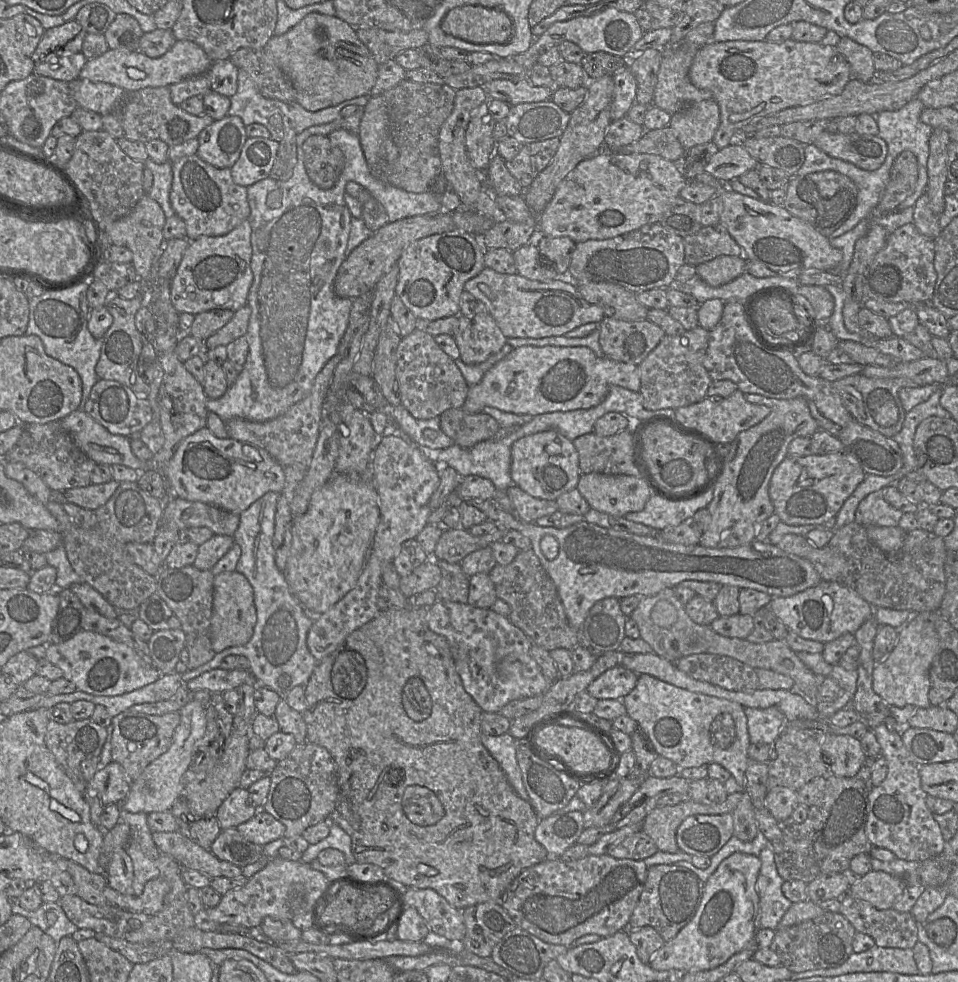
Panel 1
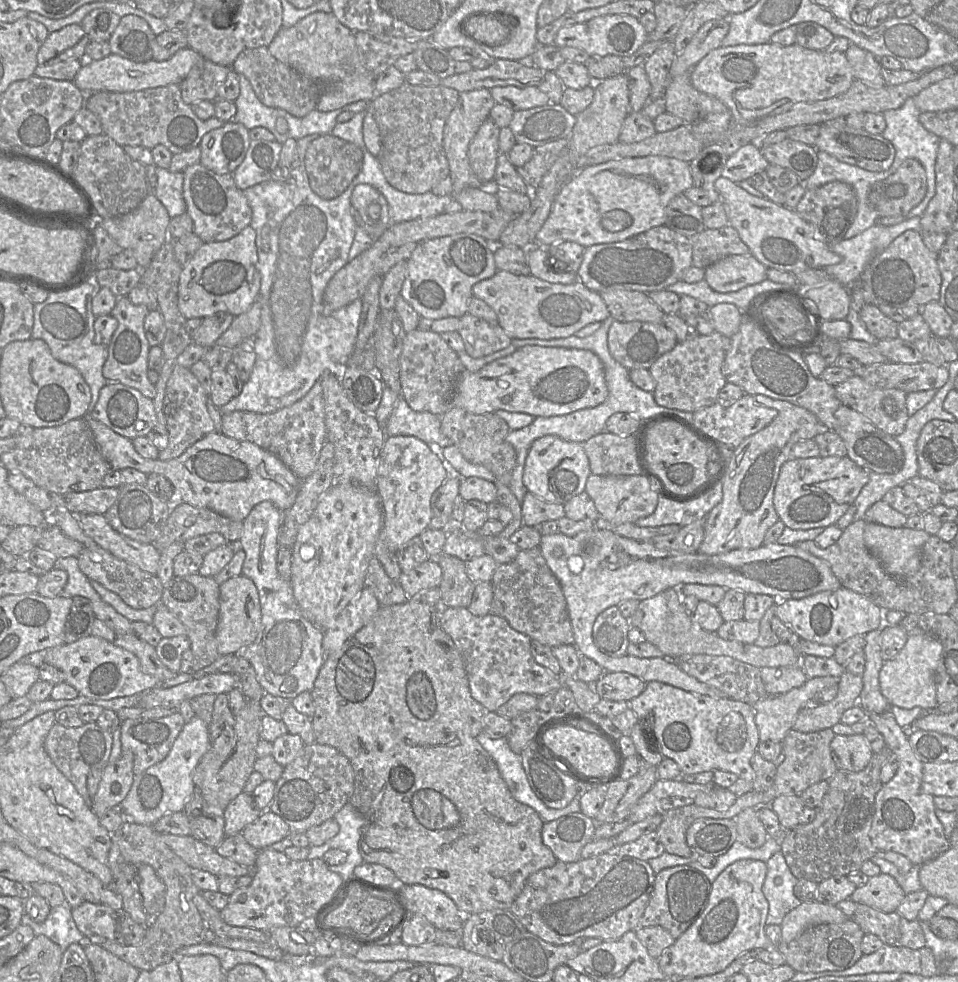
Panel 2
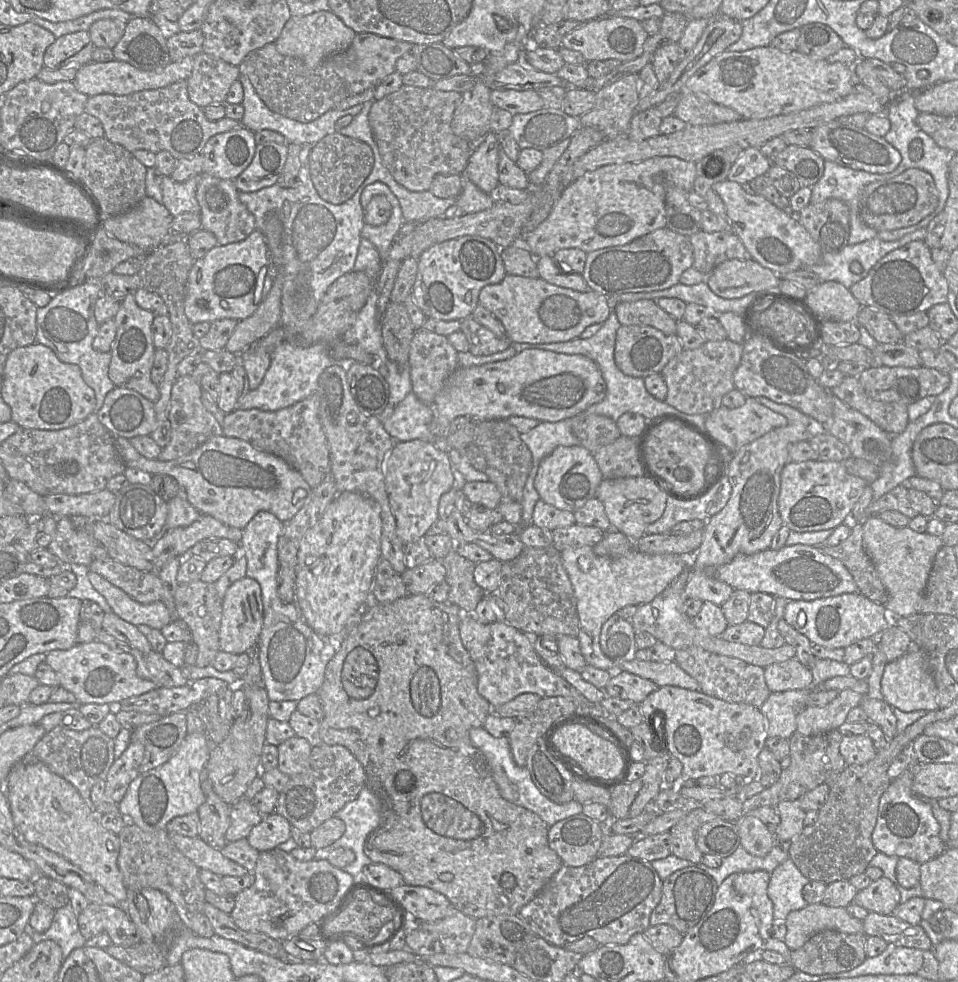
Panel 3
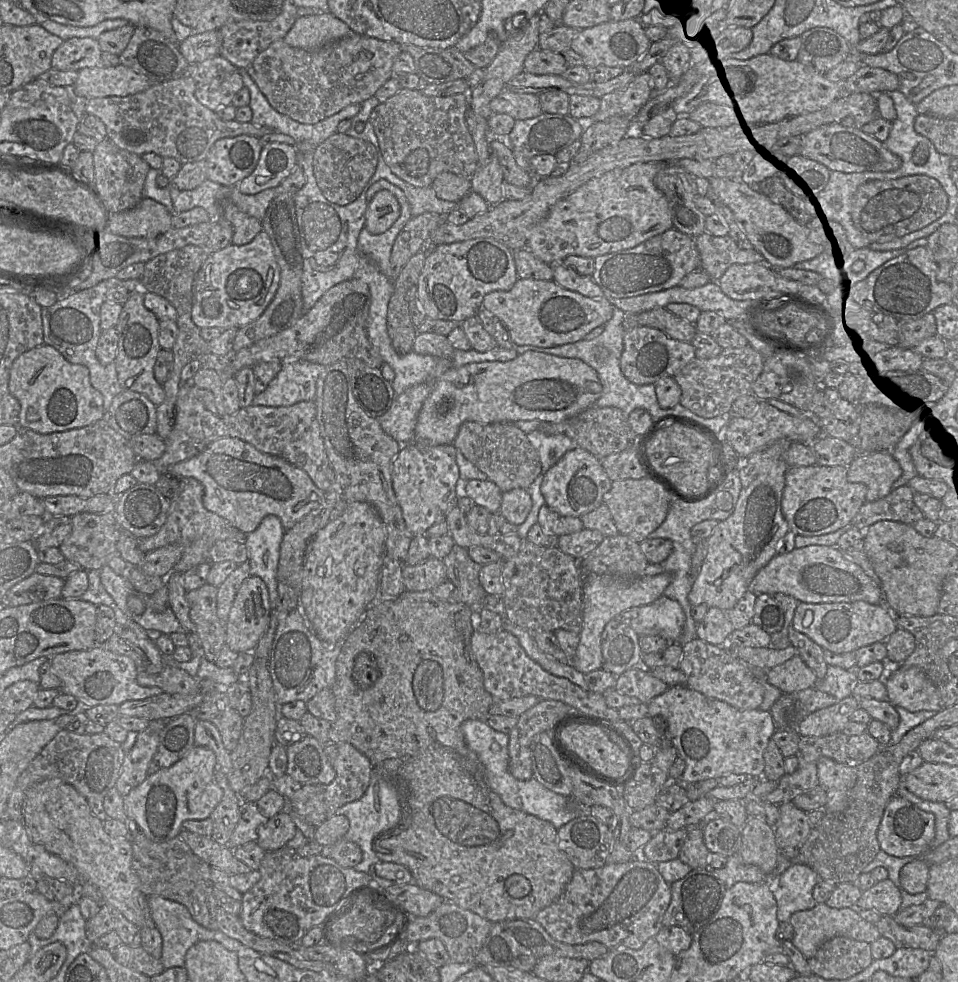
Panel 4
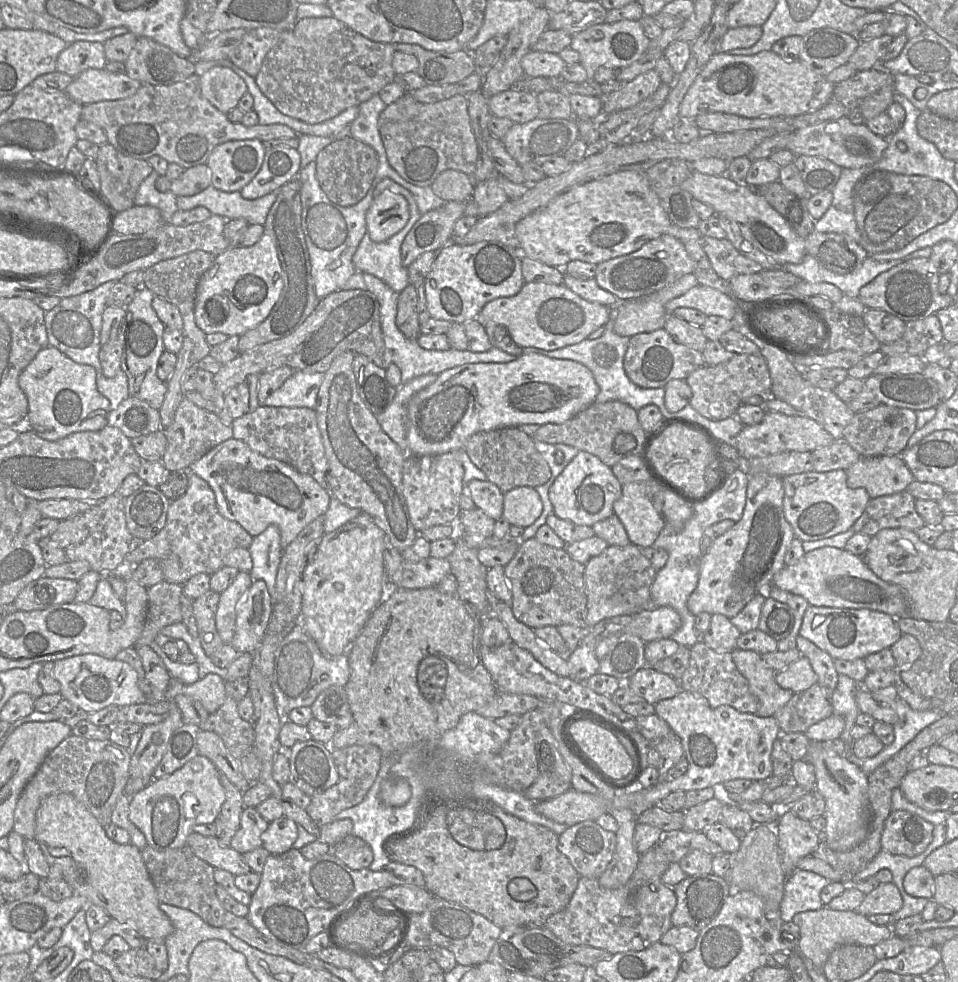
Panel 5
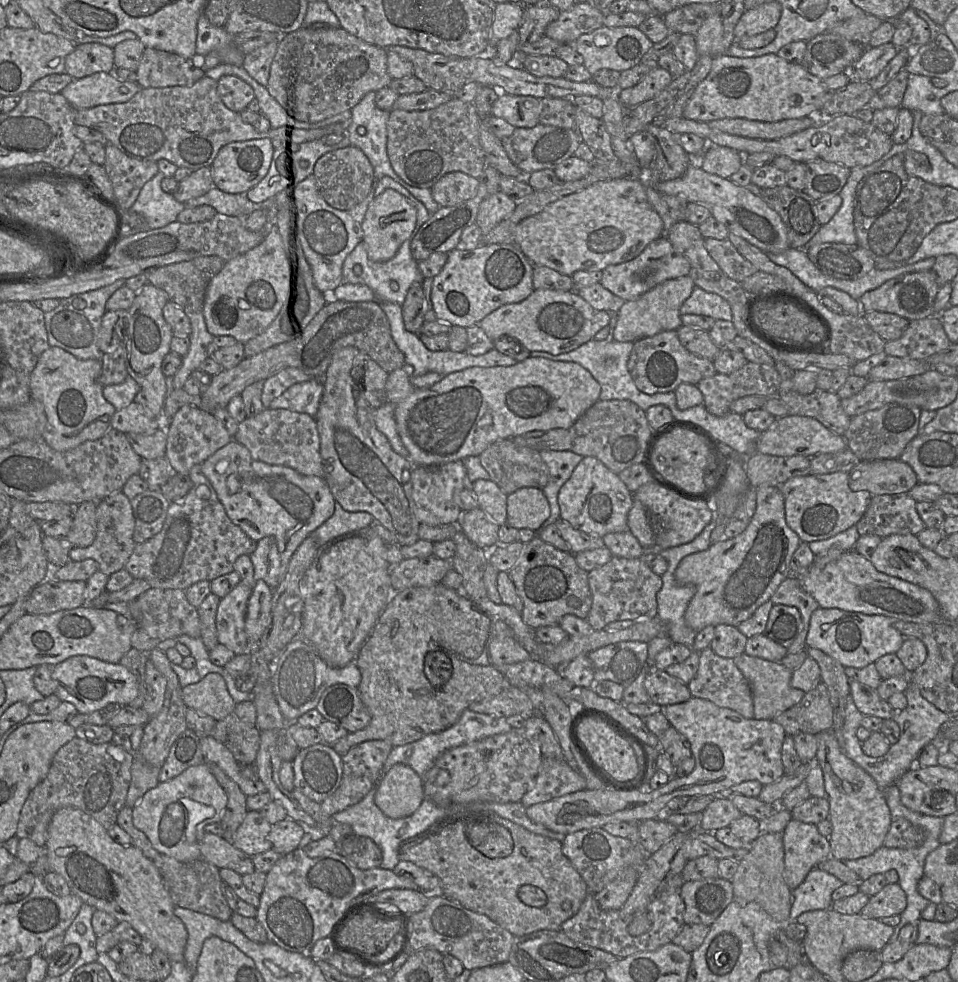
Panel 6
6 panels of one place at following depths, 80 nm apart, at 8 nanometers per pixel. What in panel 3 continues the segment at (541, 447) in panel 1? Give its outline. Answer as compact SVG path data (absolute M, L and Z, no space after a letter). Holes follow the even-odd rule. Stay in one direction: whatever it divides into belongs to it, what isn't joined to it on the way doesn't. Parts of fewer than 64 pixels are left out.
M581 445L558 446L540 462L534 485L541 500L558 509L574 512L595 497L603 479L592 452Z

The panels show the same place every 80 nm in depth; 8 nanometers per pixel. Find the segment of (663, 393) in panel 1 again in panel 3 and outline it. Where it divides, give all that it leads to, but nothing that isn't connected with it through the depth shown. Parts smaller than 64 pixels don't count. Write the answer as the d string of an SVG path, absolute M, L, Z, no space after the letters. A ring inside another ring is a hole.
M729 339L707 341L693 350L683 350L662 369L667 385L665 402L689 415L709 415L722 406L722 398L735 388L734 373L742 357L742 344Z

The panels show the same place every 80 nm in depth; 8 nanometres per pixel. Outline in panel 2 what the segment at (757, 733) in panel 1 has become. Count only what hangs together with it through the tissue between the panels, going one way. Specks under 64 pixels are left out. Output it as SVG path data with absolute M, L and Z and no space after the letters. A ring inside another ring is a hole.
M833 676L808 679L799 688L780 695L768 695L752 705L760 741L781 743L793 728L799 712L806 706L819 704L815 701L816 694L838 683L839 678Z

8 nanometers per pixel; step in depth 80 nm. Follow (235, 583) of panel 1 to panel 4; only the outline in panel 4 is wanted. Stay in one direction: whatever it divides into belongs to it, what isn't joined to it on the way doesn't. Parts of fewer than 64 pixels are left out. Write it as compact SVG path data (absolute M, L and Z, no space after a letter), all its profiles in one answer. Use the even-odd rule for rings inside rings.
M248 577L241 584L225 626L225 645L236 653L252 652L265 632L270 615L267 587L259 577Z

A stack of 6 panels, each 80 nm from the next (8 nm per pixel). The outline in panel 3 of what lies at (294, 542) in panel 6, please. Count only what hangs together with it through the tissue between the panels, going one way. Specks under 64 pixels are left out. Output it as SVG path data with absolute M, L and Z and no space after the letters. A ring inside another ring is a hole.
M214 436L191 453L171 461L147 459L123 437L115 437L115 446L127 467L152 475L172 476L201 514L242 530L260 511L270 512L284 523L293 518L312 495L312 488L299 471L280 457L258 450L238 438Z

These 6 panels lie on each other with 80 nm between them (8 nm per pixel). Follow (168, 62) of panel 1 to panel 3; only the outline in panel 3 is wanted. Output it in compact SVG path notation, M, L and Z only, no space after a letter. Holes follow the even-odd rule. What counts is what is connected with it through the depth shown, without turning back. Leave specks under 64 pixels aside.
M186 56L179 61L173 61L161 72L143 71L124 61L114 59L109 62L93 62L81 66L72 81L76 89L87 95L112 94L124 96L144 90L154 90L167 87L181 80L187 80L192 73L194 57Z

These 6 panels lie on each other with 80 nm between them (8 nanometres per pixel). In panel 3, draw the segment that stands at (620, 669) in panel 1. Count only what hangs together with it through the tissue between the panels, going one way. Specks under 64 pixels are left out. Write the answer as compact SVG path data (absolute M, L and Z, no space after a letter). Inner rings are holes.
M616 670L610 673L612 677L603 689L609 697L629 699L640 704L659 687L653 681L628 671Z

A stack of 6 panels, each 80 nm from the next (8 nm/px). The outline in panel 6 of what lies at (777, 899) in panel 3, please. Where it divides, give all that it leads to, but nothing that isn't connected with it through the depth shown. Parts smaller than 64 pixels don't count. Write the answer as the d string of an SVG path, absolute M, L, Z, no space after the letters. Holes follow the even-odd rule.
M813 868L804 881L792 891L792 904L789 921L796 922L799 915L813 910L830 909L832 893L843 882L832 874Z

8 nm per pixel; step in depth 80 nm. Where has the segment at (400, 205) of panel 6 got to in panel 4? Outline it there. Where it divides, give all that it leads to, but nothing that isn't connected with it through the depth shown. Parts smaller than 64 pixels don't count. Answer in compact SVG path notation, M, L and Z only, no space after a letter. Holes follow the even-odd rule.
M387 190L379 191L368 203L365 228L374 235L387 231L399 218L400 206Z

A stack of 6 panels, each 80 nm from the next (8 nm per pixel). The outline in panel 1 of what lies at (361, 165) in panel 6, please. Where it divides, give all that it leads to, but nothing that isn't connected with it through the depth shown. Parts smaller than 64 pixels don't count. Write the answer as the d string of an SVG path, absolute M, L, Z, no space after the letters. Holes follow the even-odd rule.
M312 135L303 144L304 165L310 180L323 190L331 189L344 168L342 150L331 143L329 136Z

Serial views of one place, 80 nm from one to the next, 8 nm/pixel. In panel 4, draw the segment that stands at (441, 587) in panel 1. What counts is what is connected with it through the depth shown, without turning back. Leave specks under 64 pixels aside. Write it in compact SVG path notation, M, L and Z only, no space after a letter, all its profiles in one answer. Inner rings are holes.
M454 544L443 561L447 579L453 584L450 600L463 603L475 612L485 606L487 593L479 581L482 565L470 558L467 548Z

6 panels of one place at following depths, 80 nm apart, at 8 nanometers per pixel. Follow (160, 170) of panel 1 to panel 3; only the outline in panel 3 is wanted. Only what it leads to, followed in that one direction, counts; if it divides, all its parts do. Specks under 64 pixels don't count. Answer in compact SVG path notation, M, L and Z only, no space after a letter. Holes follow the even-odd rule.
M171 176L162 177L161 190L163 204L173 216L185 212L199 213L200 206L196 198L197 178L177 182Z

